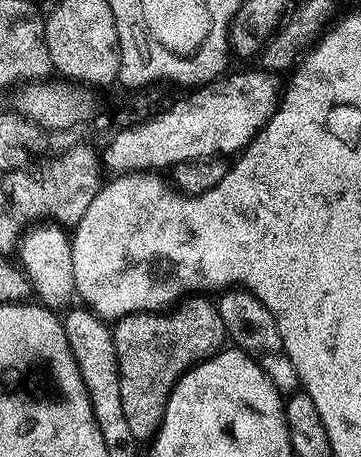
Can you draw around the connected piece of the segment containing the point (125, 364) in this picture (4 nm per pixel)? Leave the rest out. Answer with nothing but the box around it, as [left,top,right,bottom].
[113,296,227,440]

